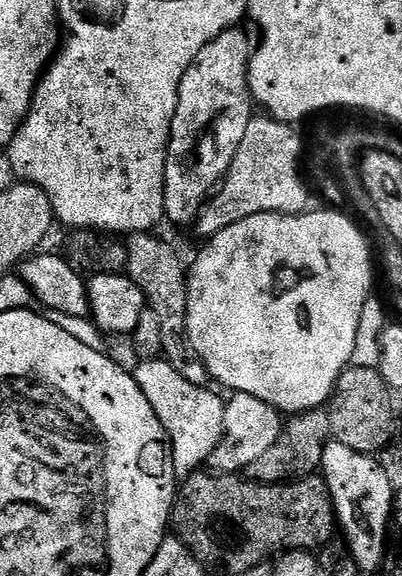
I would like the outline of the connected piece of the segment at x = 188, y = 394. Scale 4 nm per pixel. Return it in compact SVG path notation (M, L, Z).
M157 357L137 362L137 364L137 367L134 368L136 380L142 389L142 393L146 393L146 401L150 401L154 413L158 413L158 421L162 421L162 425L166 429L168 439L172 442L172 460L174 461L176 478L183 481L199 468L196 467L199 463L201 465L207 464L208 458L214 453L214 449L218 449L218 445L224 436L225 400L219 399L208 387L190 385L190 381L186 381L186 377L182 377L182 373L175 371L172 364L163 358Z

